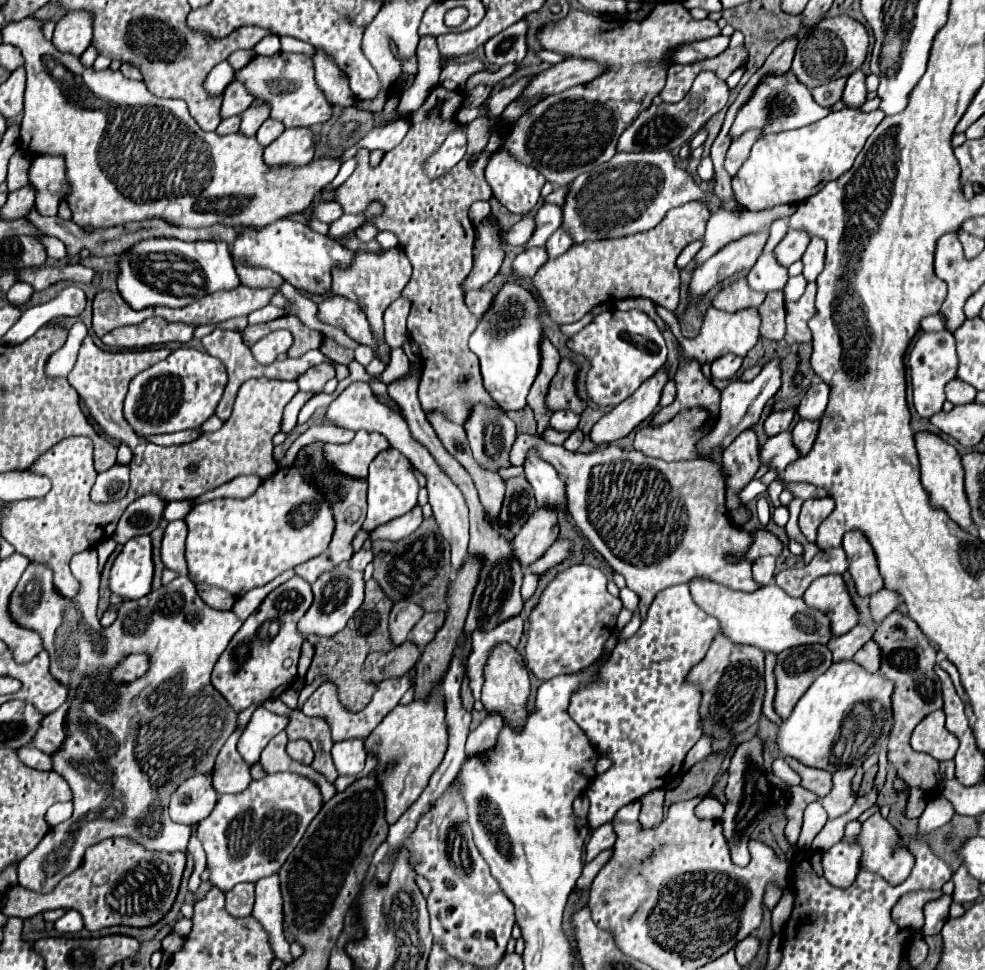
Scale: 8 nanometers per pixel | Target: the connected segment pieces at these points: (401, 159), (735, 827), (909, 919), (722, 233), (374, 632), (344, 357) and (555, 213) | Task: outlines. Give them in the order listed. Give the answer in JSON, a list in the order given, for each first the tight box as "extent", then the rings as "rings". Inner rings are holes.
[{"extent":[334,84,502,426],"rings":[[[440,84],[436,88],[432,88],[432,92],[424,100],[424,104],[418,110],[408,114],[410,128],[408,128],[408,134],[404,136],[404,140],[396,148],[386,152],[378,166],[370,166],[368,148],[358,148],[358,152],[354,156],[356,162],[358,162],[354,174],[340,188],[334,190],[334,202],[338,202],[342,206],[344,214],[364,214],[372,202],[380,202],[384,206],[382,214],[378,214],[374,218],[368,218],[366,224],[372,224],[378,230],[392,232],[398,238],[398,246],[402,246],[404,254],[408,256],[408,260],[414,268],[414,274],[412,274],[410,282],[402,290],[402,298],[410,300],[410,304],[412,304],[412,310],[408,314],[408,338],[418,344],[420,360],[422,360],[422,378],[420,378],[420,390],[418,390],[420,404],[422,404],[426,414],[440,412],[446,420],[450,420],[454,424],[460,424],[460,426],[464,426],[468,422],[474,404],[484,404],[488,408],[496,408],[496,410],[502,412],[502,408],[486,392],[486,388],[482,384],[478,358],[468,348],[468,338],[476,330],[478,320],[468,310],[468,306],[464,302],[464,296],[462,296],[462,290],[460,290],[460,282],[470,274],[472,264],[474,264],[476,232],[474,232],[474,224],[468,218],[468,210],[470,210],[472,202],[492,196],[492,188],[488,186],[488,182],[484,178],[486,162],[492,156],[486,150],[488,138],[490,138],[488,120],[486,118],[476,118],[468,124],[456,122],[456,114],[462,108],[462,102],[464,102],[464,94],[460,90],[446,90]],[[458,128],[462,128],[466,138],[468,138],[468,154],[448,174],[444,174],[442,178],[430,180],[422,172],[422,160],[440,146],[440,136],[448,136],[450,132],[454,132]]]},{"extent":[720,736,816,866],"rings":[[[752,736],[752,740],[742,742],[738,746],[738,750],[732,756],[728,772],[730,772],[730,780],[728,780],[728,786],[726,786],[728,802],[726,802],[726,810],[724,810],[720,822],[724,826],[724,834],[728,836],[728,842],[730,842],[732,862],[736,862],[738,866],[746,866],[750,862],[748,840],[750,840],[750,834],[752,834],[756,822],[762,816],[784,814],[788,818],[790,840],[794,844],[796,836],[800,834],[804,808],[806,808],[806,804],[814,802],[816,796],[802,786],[798,786],[798,792],[792,792],[792,786],[788,786],[780,778],[766,776],[766,770],[764,770],[764,764],[762,764],[762,740],[758,736]]]},{"extent":[892,890,942,928],"rings":[[[918,890],[912,894],[906,894],[906,898],[902,898],[894,910],[892,910],[892,920],[900,926],[900,928],[922,928],[924,926],[924,902],[938,898],[942,892],[926,892],[926,890]]]},{"extent":[694,206,796,266],"rings":[[[776,206],[776,208],[760,210],[760,212],[742,210],[740,214],[734,214],[728,210],[712,212],[708,226],[706,226],[706,234],[704,234],[704,246],[694,258],[696,266],[702,266],[724,244],[730,244],[732,240],[738,240],[746,234],[758,232],[758,230],[766,228],[770,222],[774,222],[778,218],[786,218],[794,210],[796,210],[794,206]]]},{"extent":[306,580,392,712],"rings":[[[374,580],[366,582],[366,598],[360,610],[350,618],[348,626],[336,634],[336,638],[324,640],[324,638],[314,638],[314,658],[310,664],[310,670],[306,674],[306,684],[312,684],[318,676],[326,678],[326,682],[332,682],[338,688],[338,698],[344,704],[346,710],[356,712],[370,702],[374,684],[364,682],[362,678],[362,664],[370,652],[388,652],[392,648],[392,642],[388,638],[388,614],[390,614],[392,602],[384,596],[380,586],[376,586]]]},{"extent":[320,340,354,364],"rings":[[[326,340],[324,346],[320,346],[320,352],[326,354],[332,362],[336,364],[350,364],[354,360],[354,352],[352,350],[346,350],[346,348],[340,348],[338,344],[334,344],[332,340]]]},{"extent":[524,204,560,250],"rings":[[[542,204],[534,216],[534,222],[536,222],[534,232],[530,240],[524,244],[524,250],[530,250],[534,246],[544,246],[546,240],[560,228],[560,206]]]}]

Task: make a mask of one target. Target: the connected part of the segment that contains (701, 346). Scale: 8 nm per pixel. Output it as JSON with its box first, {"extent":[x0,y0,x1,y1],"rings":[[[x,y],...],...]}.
{"extent":[655,304,760,366],"rings":[[[655,304],[657,314],[666,322],[673,335],[676,337],[680,348],[682,348],[682,356],[686,360],[696,360],[700,366],[702,364],[712,364],[714,360],[718,360],[720,356],[724,354],[736,354],[736,356],[746,356],[748,350],[758,342],[758,328],[760,328],[760,318],[758,318],[758,310],[740,310],[740,314],[724,314],[722,310],[716,310],[716,308],[710,308],[706,312],[706,318],[704,318],[704,324],[702,324],[702,330],[696,338],[688,340],[681,334],[680,325],[677,318],[672,315],[672,312],[668,311],[664,307]]]}

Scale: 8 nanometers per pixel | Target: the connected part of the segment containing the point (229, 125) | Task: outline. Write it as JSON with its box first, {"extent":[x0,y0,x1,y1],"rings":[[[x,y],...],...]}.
{"extent":[216,116,240,136],"rings":[[[240,116],[226,118],[226,120],[222,120],[222,122],[218,124],[218,128],[216,128],[216,134],[220,134],[220,136],[232,134],[232,132],[236,132],[236,130],[238,130],[238,124],[240,124]]]}

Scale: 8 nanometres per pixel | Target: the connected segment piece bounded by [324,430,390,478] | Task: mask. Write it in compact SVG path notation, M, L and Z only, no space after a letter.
M356 432L354 440L348 444L326 444L324 452L328 458L332 458L336 470L356 476L356 478L366 478L368 474L368 464L378 456L378 452L390 448L388 440L382 434L376 432Z

